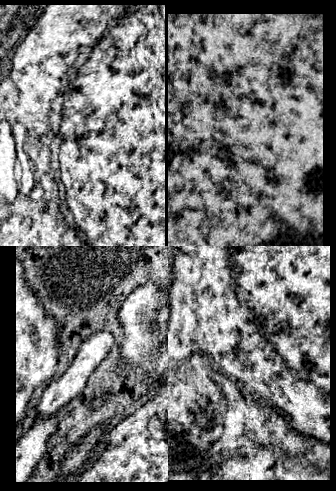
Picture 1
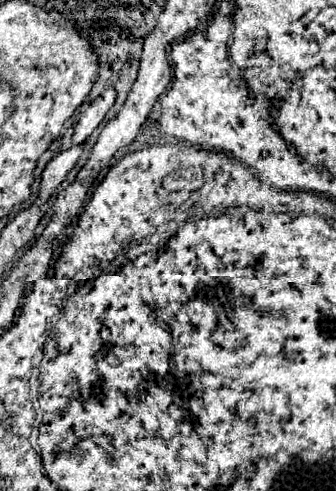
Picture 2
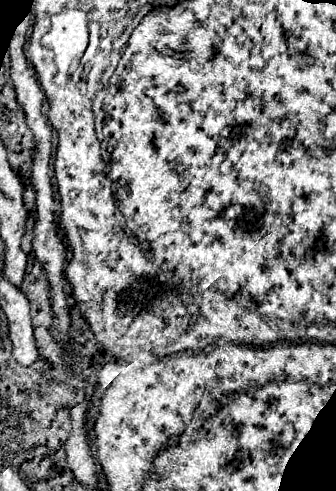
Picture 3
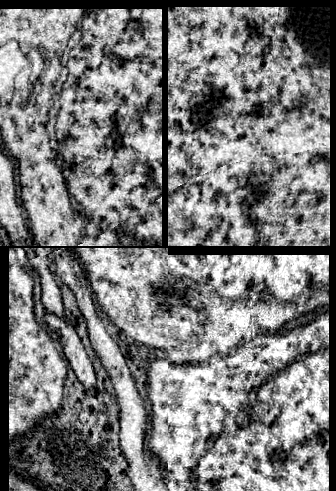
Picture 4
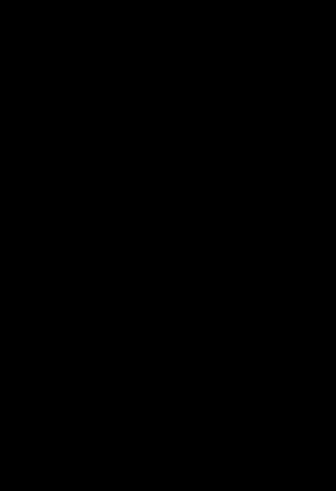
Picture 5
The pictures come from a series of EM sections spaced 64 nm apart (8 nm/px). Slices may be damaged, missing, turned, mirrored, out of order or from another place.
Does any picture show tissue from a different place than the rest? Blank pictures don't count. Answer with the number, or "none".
none

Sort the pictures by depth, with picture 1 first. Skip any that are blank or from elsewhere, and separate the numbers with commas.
1, 3, 4, 2

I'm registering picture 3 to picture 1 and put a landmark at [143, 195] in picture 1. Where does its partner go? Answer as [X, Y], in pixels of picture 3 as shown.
[215, 71]

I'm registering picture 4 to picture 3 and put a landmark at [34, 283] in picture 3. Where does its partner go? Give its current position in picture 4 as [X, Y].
[70, 302]

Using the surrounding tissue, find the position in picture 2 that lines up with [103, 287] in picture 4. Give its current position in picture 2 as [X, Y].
[106, 195]

